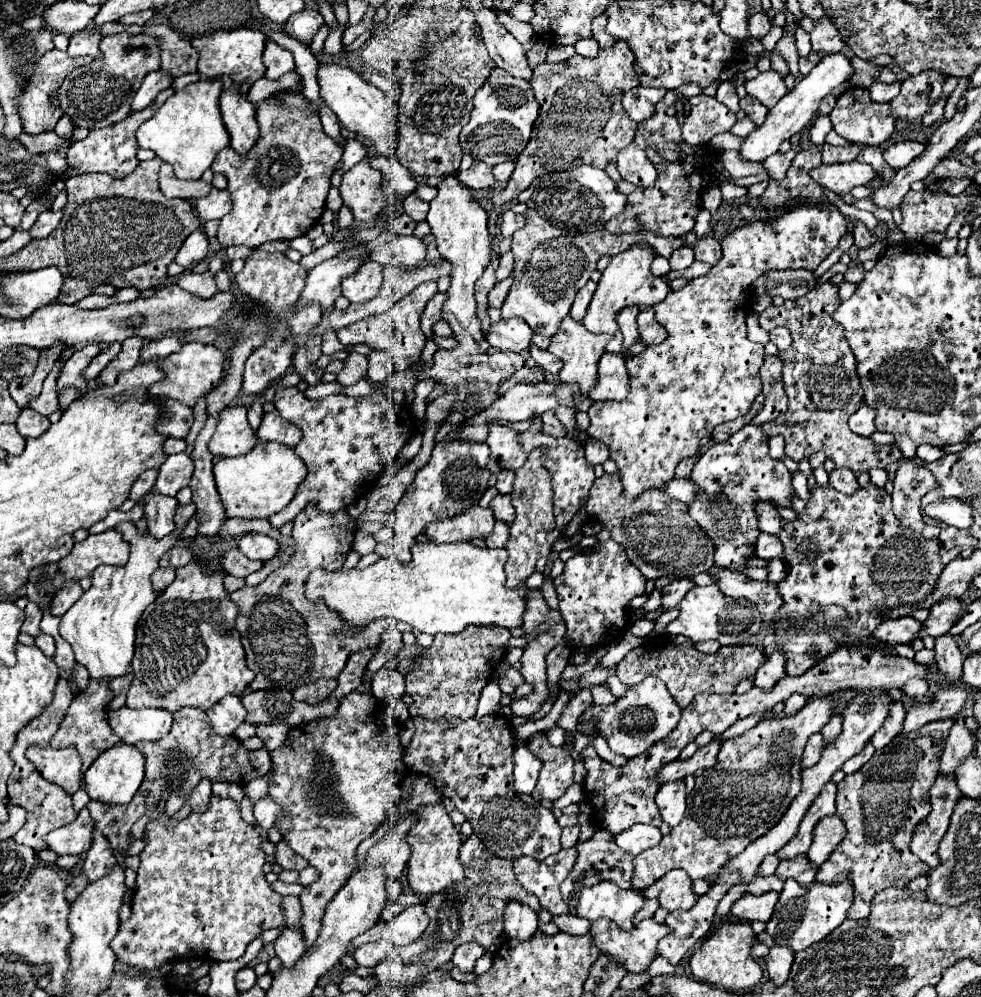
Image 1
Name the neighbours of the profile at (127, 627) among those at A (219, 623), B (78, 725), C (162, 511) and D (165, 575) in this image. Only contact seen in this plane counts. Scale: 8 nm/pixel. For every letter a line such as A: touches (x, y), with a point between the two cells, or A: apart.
A: touches (136, 630)
B: touches (98, 680)
C: touches (168, 533)
D: touches (152, 583)

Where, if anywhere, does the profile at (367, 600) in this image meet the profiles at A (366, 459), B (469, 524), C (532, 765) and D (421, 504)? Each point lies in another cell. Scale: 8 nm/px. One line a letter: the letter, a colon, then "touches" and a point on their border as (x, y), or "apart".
A: apart
B: touches (448, 543)
C: apart
D: touches (397, 559)

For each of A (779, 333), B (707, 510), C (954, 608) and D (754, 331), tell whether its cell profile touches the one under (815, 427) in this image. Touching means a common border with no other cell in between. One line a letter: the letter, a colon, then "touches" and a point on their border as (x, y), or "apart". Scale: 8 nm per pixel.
A: touches (789, 331)
B: touches (764, 433)
C: apart
D: touches (761, 326)

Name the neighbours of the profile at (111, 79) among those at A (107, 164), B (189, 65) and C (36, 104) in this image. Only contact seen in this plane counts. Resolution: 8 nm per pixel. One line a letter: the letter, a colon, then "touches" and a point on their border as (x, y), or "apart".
A: touches (111, 125)
B: touches (141, 32)
C: touches (61, 84)

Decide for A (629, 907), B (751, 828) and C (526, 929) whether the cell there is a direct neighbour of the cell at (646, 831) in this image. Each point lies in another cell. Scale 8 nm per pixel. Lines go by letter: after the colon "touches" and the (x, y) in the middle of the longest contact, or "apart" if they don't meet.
A: apart
B: touches (649, 847)
C: apart

